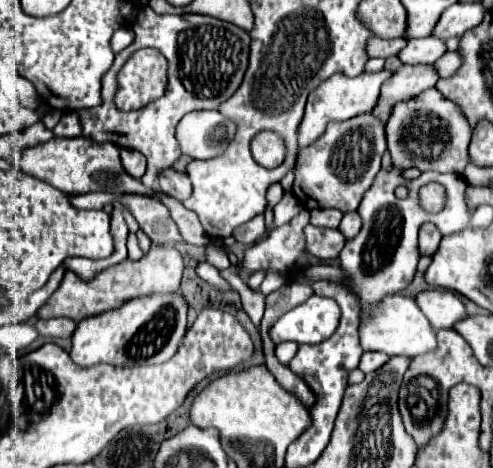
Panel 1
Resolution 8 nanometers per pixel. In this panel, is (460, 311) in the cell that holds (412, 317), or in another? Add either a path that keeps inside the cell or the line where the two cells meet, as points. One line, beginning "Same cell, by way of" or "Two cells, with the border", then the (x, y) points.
Two cells, with the border (414, 299), (422, 314), (426, 315), (433, 329), (437, 331)

